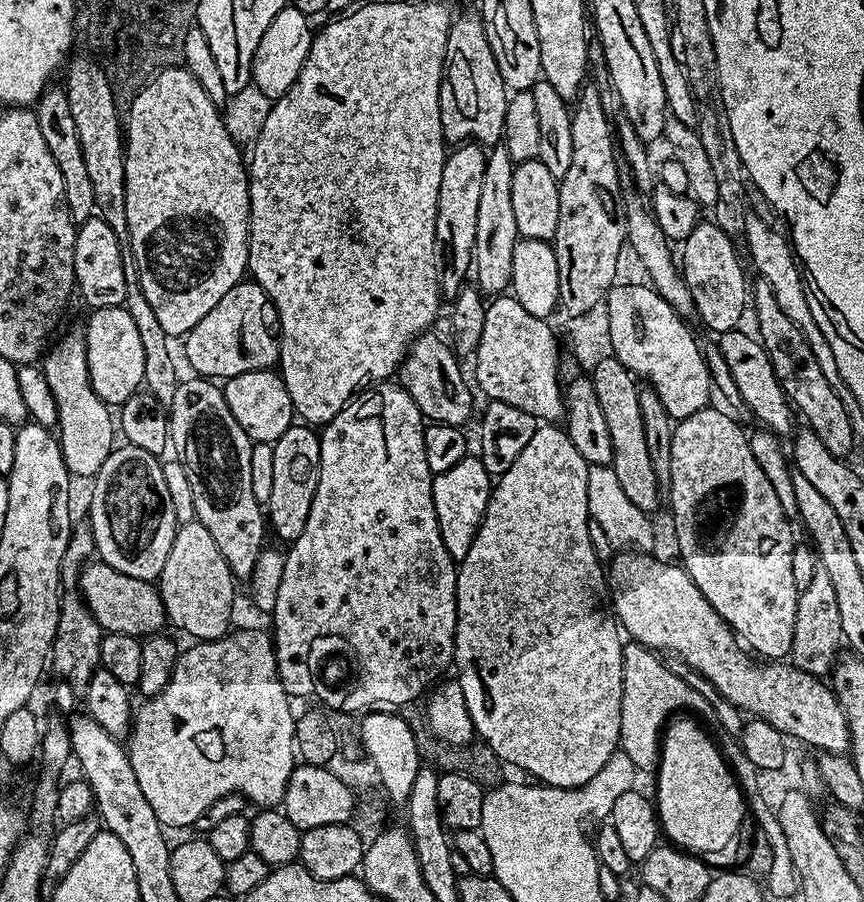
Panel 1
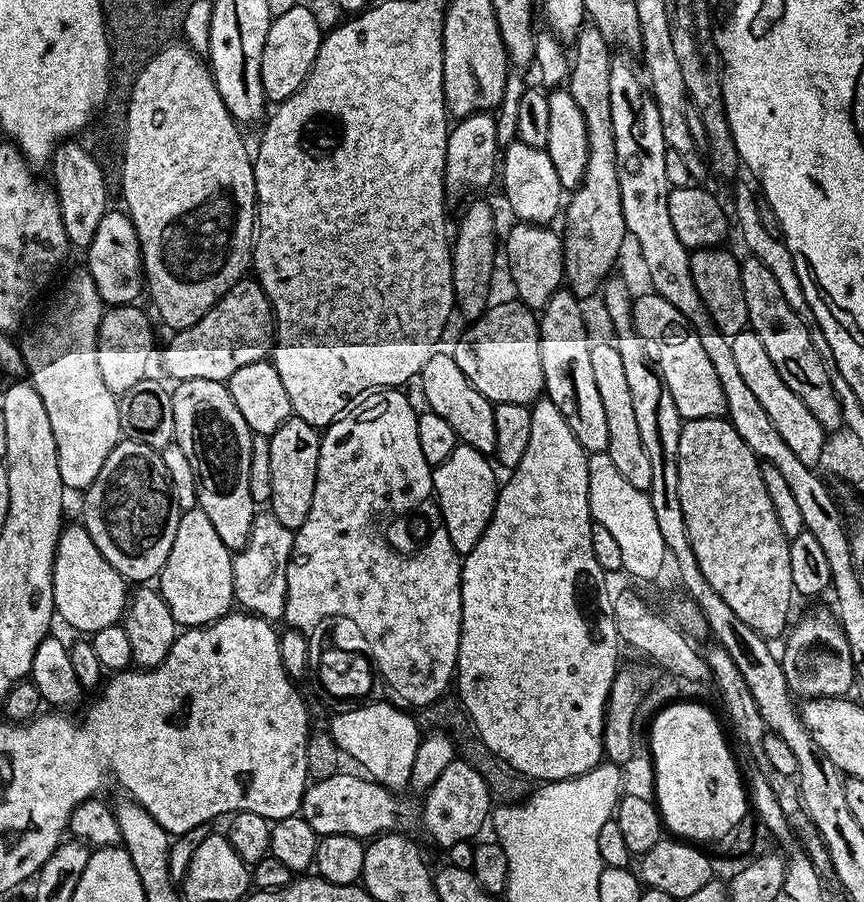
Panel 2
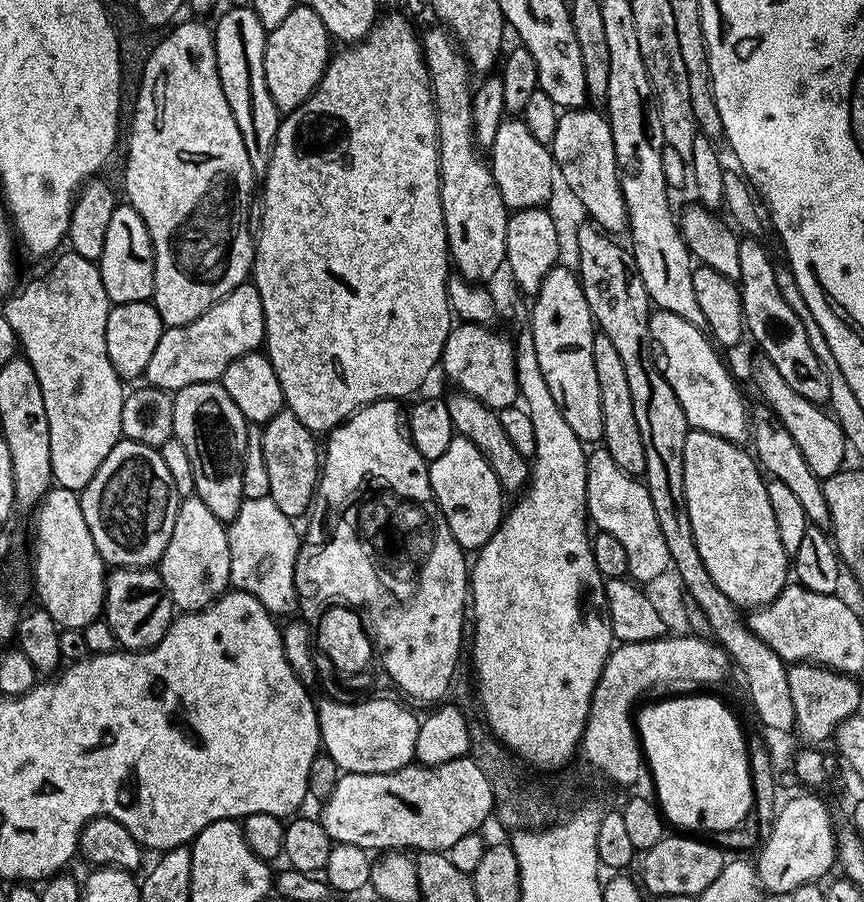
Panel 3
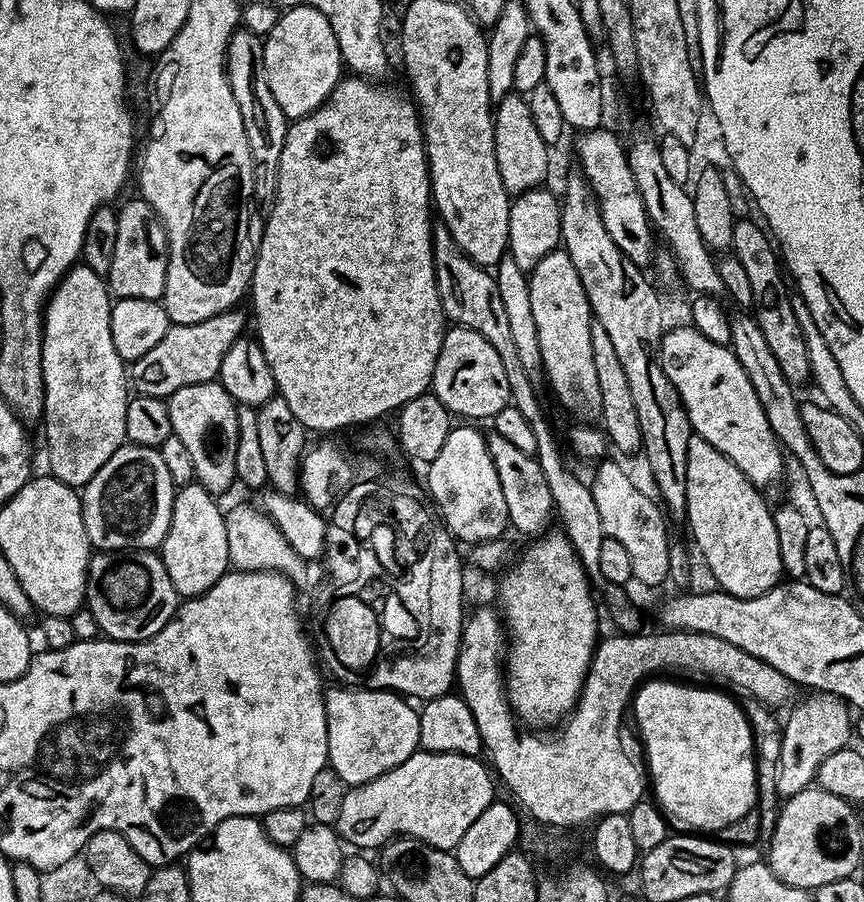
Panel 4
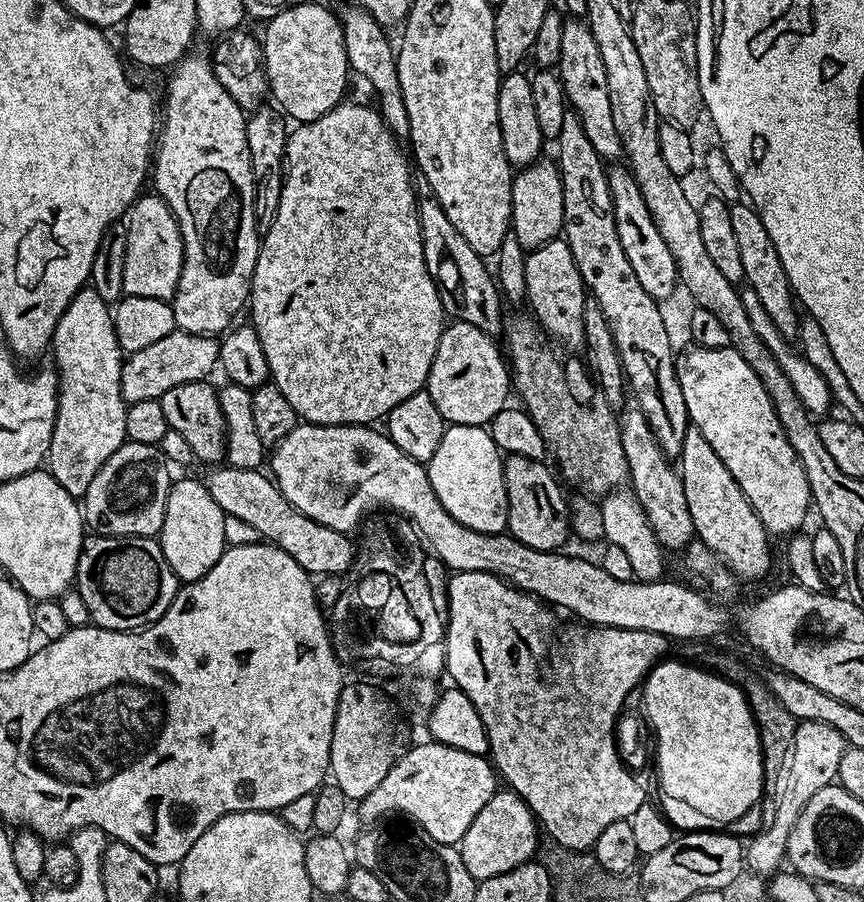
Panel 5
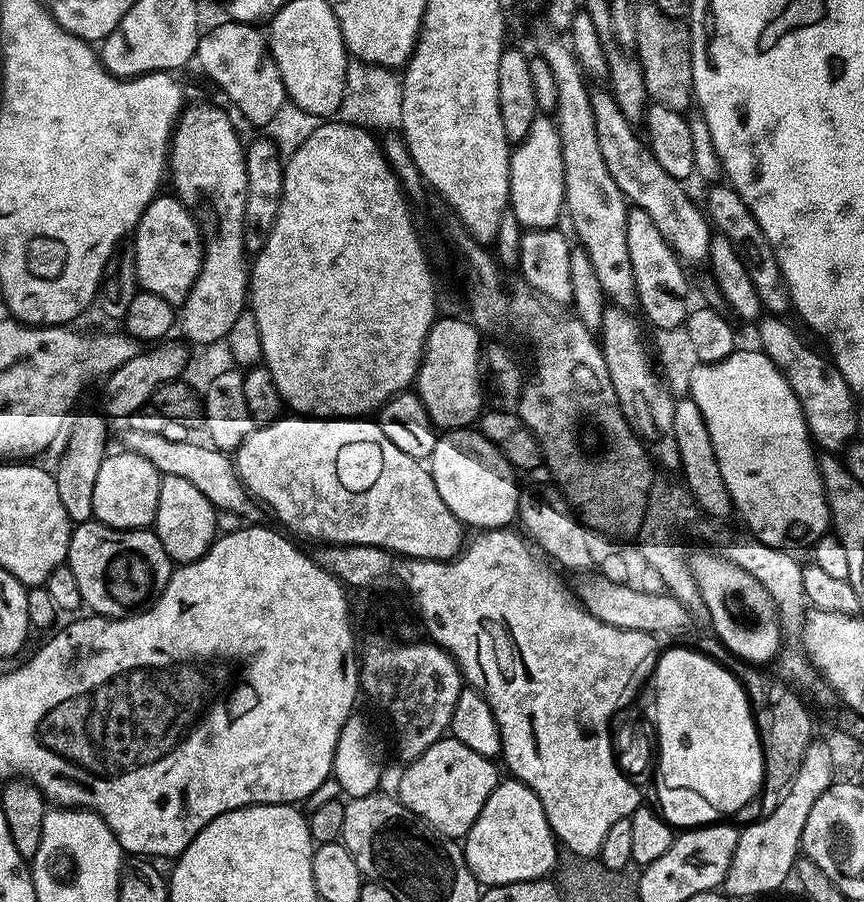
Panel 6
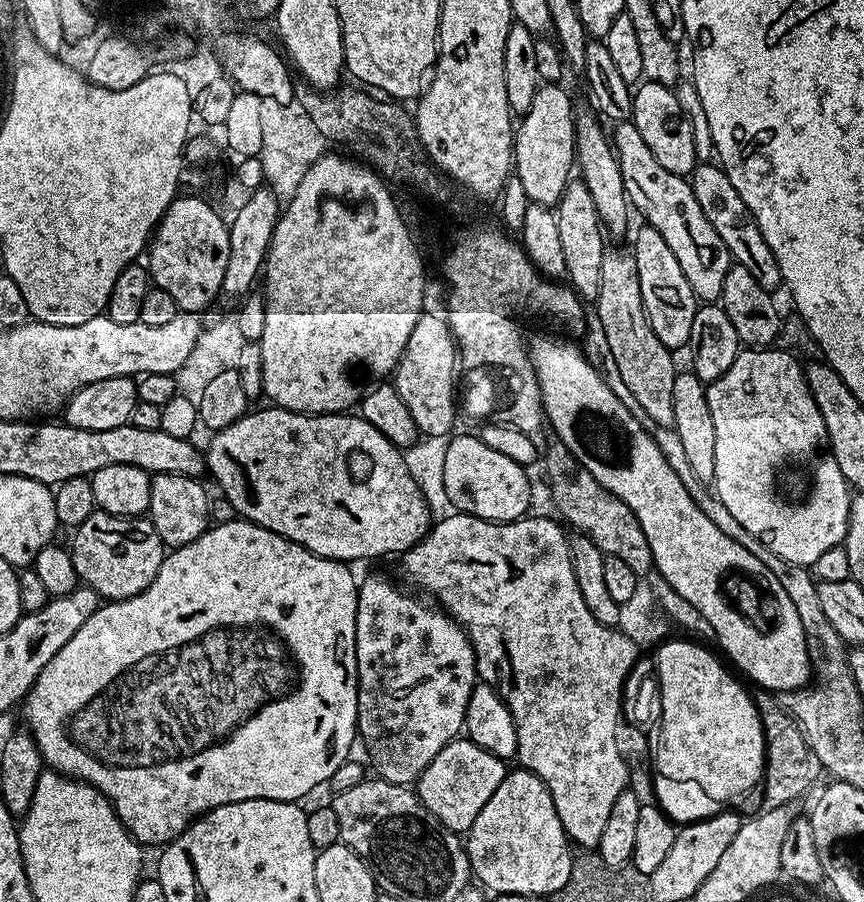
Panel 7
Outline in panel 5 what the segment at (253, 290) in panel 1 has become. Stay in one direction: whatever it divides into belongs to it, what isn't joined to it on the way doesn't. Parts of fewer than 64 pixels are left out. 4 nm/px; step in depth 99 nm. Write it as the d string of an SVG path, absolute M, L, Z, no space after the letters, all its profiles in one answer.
M179 330L166 334L166 338L146 346L146 350L131 353L124 360L120 375L124 403L159 400L166 390L174 390L174 386L195 380L207 381L208 375L217 371L219 359L220 340L216 336L199 336Z

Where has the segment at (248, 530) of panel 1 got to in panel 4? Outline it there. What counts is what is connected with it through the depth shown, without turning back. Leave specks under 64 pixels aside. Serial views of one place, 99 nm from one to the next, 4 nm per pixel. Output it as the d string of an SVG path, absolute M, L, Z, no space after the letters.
M218 382L182 386L167 397L172 434L186 445L194 462L195 483L208 492L221 494L237 483L234 461L238 454L237 403Z

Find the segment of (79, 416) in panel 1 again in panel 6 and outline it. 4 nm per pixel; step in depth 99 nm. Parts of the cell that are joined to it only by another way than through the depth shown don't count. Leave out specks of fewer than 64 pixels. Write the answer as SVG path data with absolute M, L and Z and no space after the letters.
M96 410L78 416L71 421L70 431L67 433L68 445L65 446L56 468L54 467L54 475L58 482L58 498L62 498L62 506L66 506L66 514L72 519L73 525L84 524L87 520L93 519L94 481L98 478L98 470L106 455L104 447L108 444L109 424L109 421Z

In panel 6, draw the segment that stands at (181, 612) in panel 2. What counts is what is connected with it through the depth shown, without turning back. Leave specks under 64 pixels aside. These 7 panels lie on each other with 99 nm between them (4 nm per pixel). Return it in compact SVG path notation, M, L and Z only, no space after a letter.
M164 476L158 490L158 510L154 521L154 531L166 554L177 565L189 564L202 554L217 539L216 507L195 488L194 482L186 482L186 478Z

